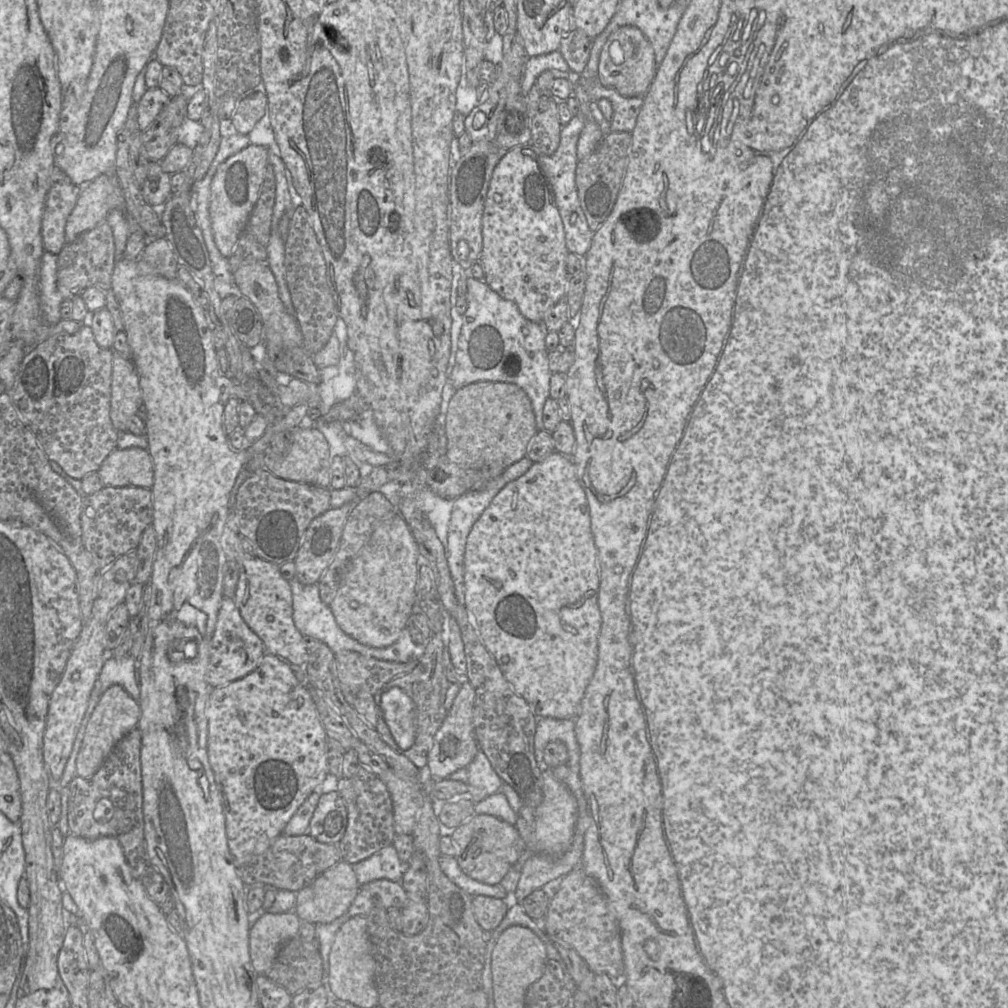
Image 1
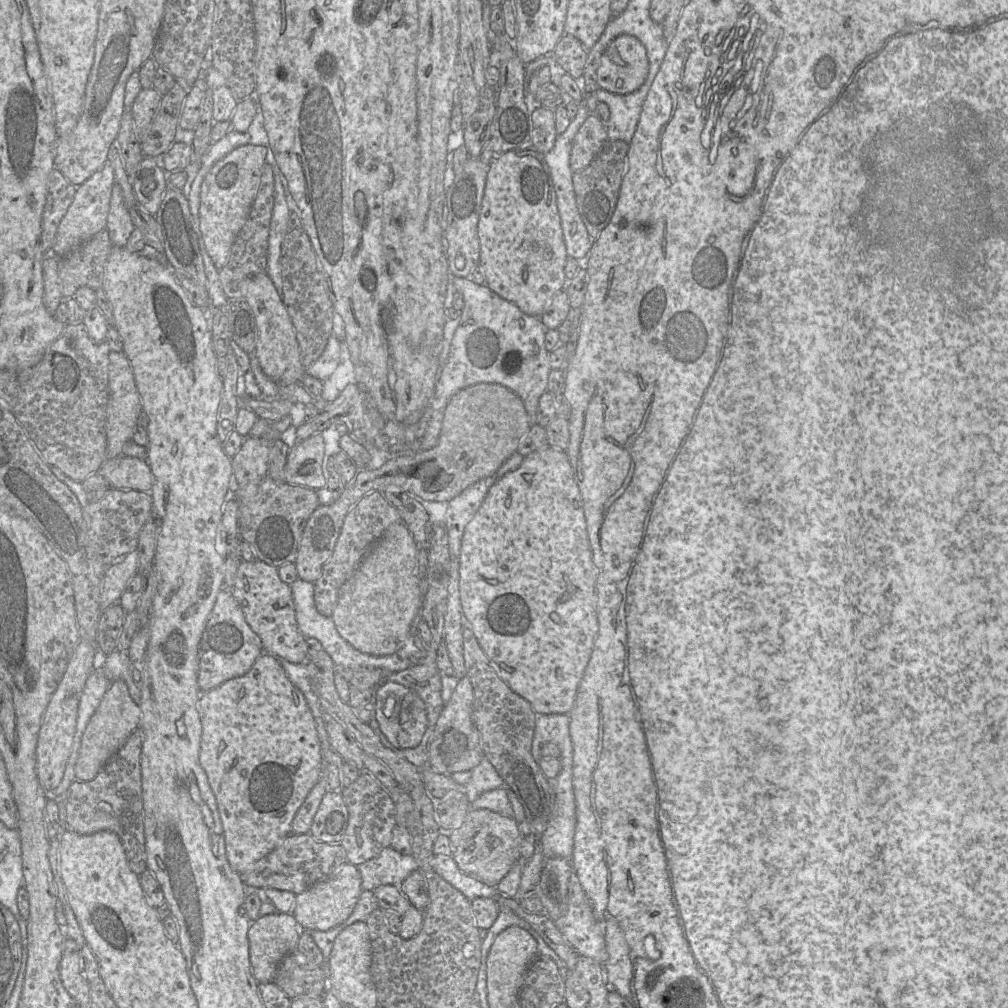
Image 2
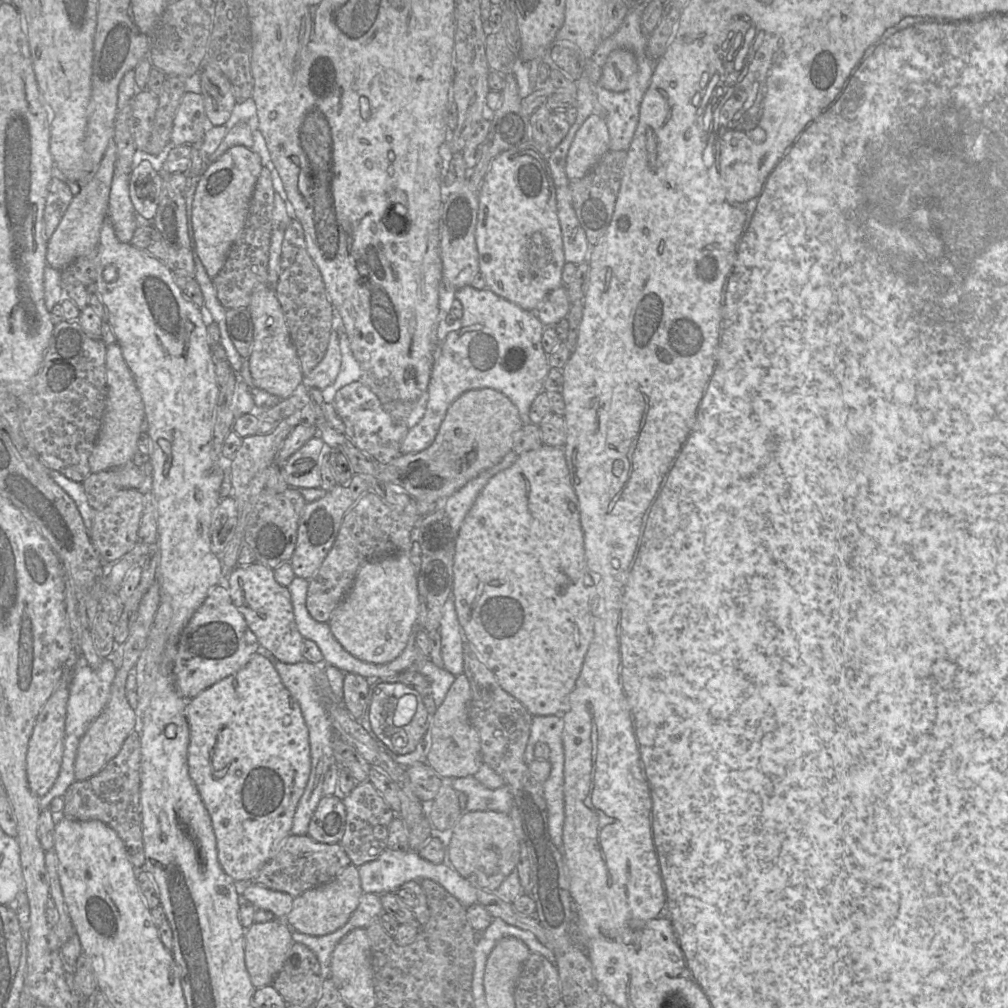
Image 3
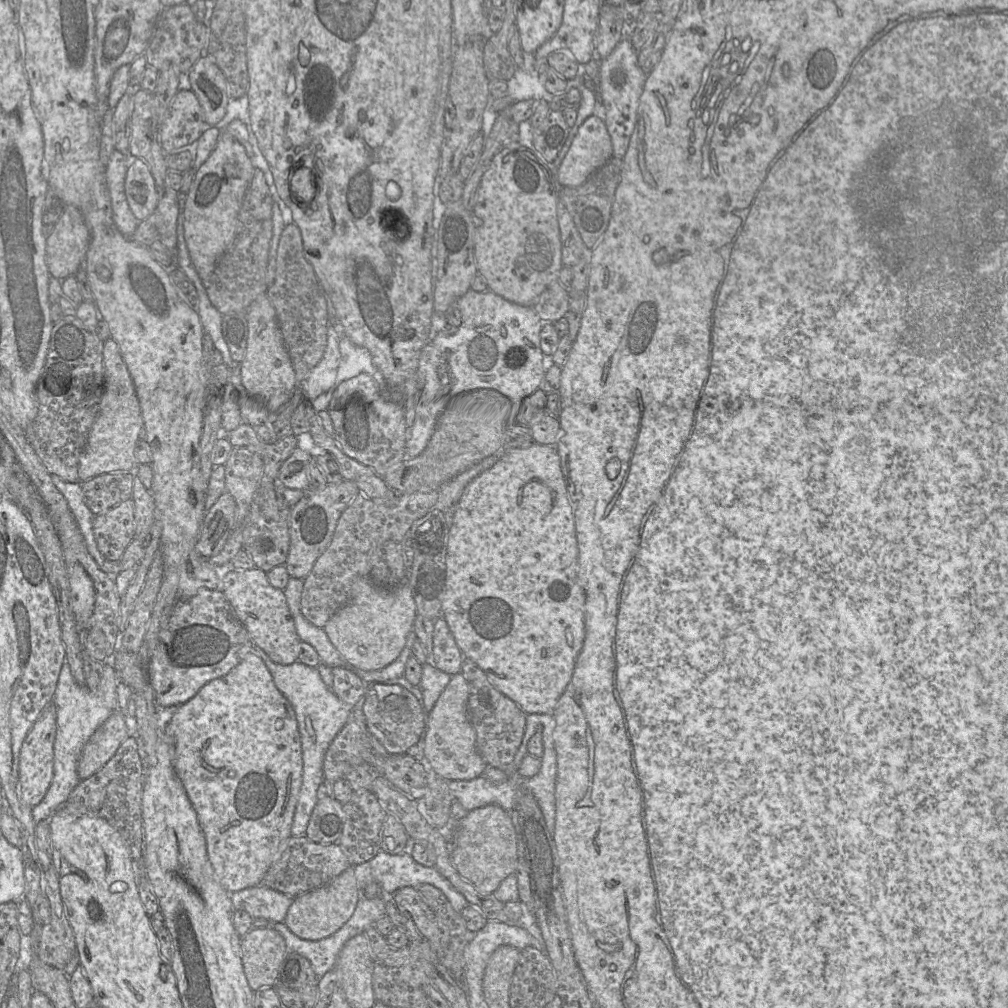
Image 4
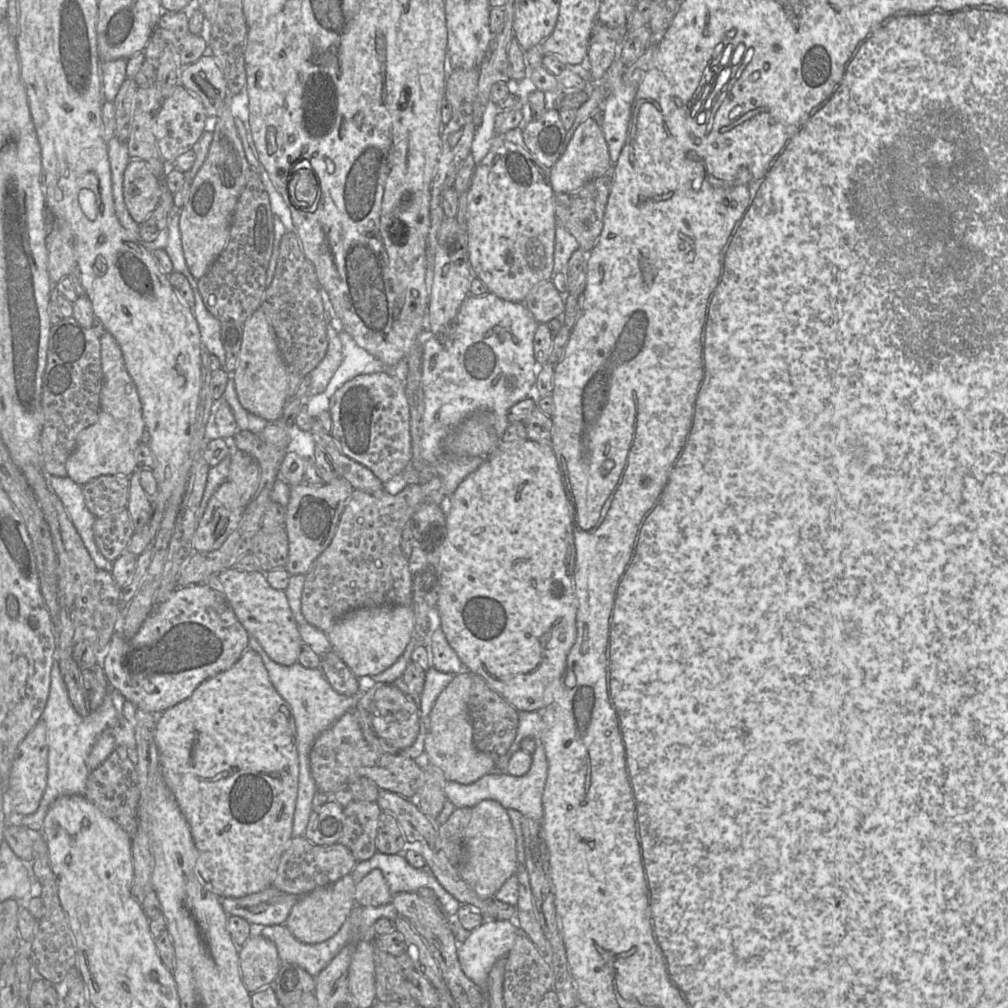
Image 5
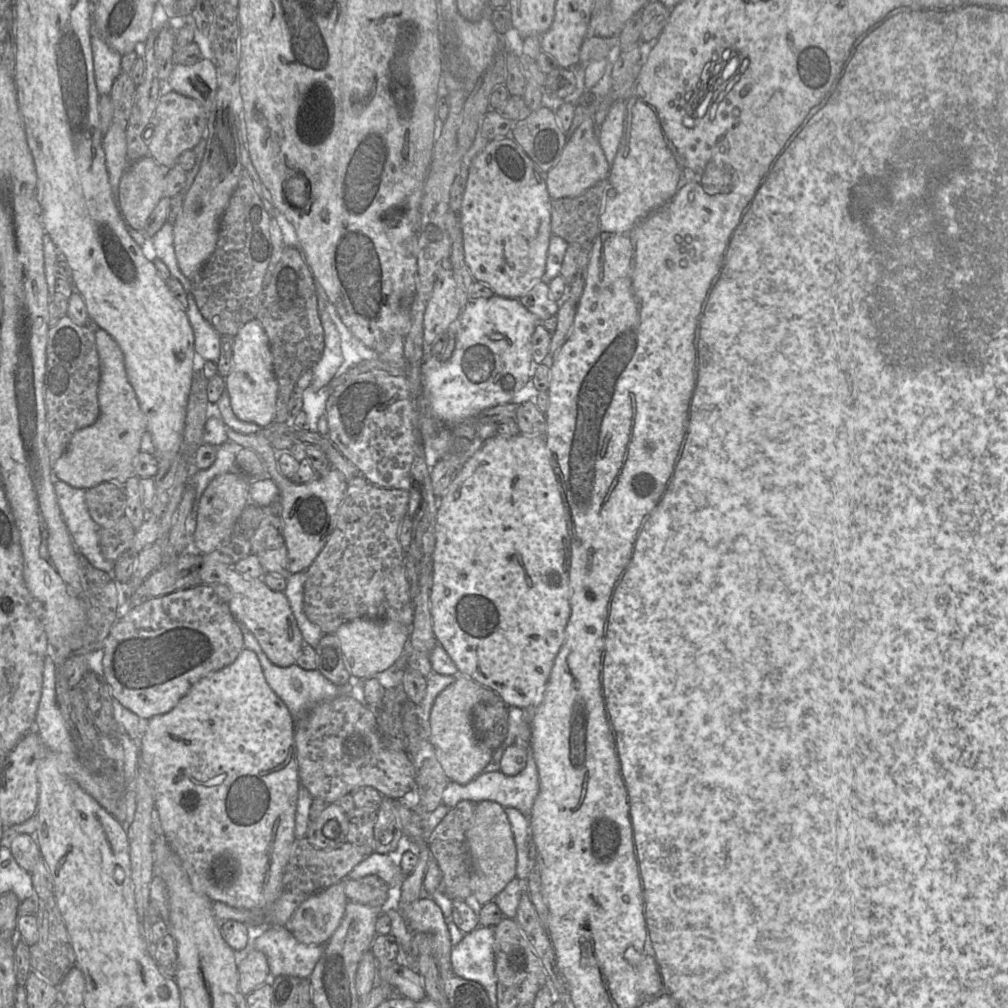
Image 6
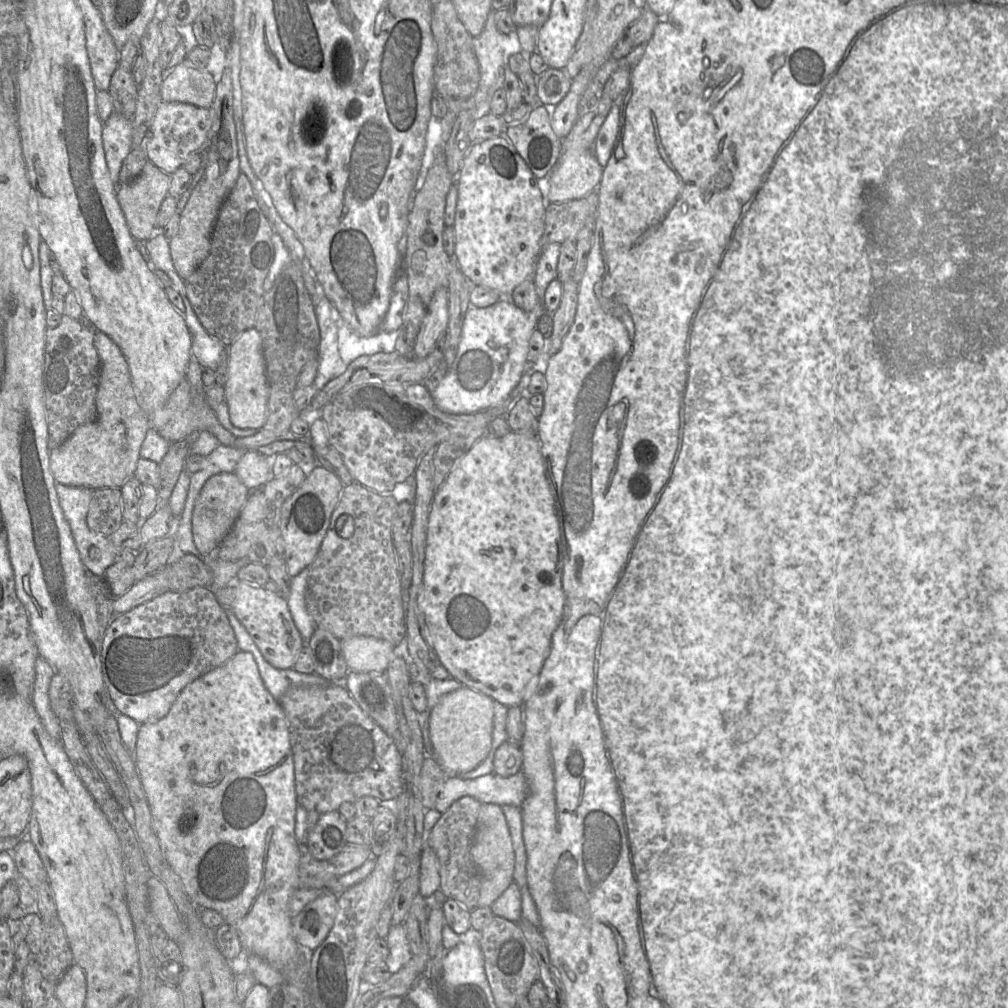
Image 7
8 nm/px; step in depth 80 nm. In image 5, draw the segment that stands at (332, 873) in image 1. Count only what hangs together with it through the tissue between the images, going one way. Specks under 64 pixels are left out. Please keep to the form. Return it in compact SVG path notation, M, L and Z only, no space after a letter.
M348 874L331 885L299 897L292 907L285 925L292 935L302 943L316 944L330 939L338 932L356 905L355 886L356 883L351 874Z

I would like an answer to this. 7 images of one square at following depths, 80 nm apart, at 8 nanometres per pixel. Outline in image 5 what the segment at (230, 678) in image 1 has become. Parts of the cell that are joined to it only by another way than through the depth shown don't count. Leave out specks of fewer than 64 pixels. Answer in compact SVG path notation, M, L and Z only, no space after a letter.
M206 584L190 585L177 588L165 601L156 603L152 612L131 639L126 639L117 631L112 637L107 650L103 653L102 667L111 690L119 691L137 709L153 714L162 714L164 711L189 698L201 683L233 666L242 654L249 649L248 642L249 634L237 619L224 594L216 592Z

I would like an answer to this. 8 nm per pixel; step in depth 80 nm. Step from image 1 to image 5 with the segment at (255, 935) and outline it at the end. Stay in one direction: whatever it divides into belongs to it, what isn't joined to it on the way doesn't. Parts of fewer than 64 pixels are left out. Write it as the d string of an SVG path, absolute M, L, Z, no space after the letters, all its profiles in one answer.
M259 934L238 948L241 978L250 994L272 985L282 963L275 943Z

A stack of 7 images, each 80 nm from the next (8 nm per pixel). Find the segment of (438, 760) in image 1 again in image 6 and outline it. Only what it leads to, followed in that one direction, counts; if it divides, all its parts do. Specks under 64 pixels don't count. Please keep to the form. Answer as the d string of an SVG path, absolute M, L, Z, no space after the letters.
M460 673L453 676L454 683L438 695L432 707L429 743L447 778L459 784L467 784L482 773L494 753L477 738L472 711L480 701L486 701L496 694L469 676Z

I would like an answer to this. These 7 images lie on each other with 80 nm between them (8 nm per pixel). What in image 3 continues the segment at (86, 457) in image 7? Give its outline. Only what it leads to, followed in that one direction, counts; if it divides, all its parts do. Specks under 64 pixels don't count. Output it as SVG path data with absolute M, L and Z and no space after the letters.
M117 343L107 346L105 366L106 404L100 431L89 456L91 473L115 469L127 463L132 463L132 459L138 451L137 440L140 434L140 426L145 418L142 397Z

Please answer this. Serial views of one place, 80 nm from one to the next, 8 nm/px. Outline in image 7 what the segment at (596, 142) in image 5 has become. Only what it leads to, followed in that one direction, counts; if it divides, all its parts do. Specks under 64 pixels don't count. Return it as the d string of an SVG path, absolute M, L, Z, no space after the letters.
M590 149L563 150L549 175L547 202L580 199L597 191L603 174Z

